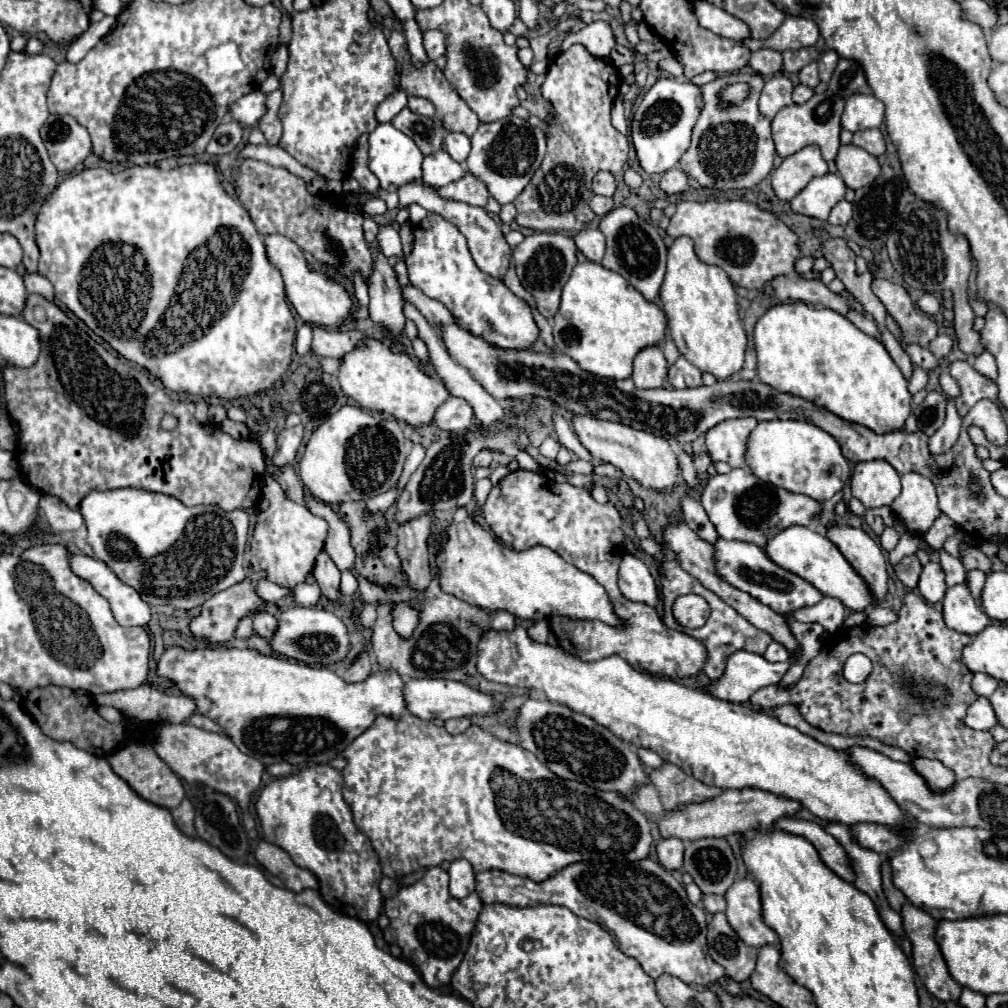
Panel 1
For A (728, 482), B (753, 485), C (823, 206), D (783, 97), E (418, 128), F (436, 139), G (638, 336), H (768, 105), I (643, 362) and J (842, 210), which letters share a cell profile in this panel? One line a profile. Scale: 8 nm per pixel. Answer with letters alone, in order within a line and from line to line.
A B
C
D H
E F
G
I
J

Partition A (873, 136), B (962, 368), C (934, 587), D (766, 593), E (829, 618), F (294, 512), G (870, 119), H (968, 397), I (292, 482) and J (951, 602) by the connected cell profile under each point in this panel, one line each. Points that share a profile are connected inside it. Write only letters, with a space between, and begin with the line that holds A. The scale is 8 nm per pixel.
A
B H
C
D
E
F
G
I
J

